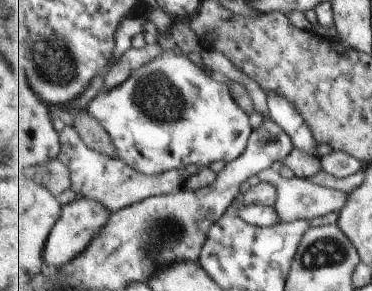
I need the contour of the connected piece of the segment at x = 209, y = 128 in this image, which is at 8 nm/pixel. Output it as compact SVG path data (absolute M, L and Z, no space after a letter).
M181 49L179 52L163 51L159 57L135 70L123 85L106 94L101 90L86 109L108 131L120 159L136 172L147 175L182 170L186 165L208 168L217 161L235 161L248 148L253 133L250 117L234 101L230 85L218 81L196 57Z

